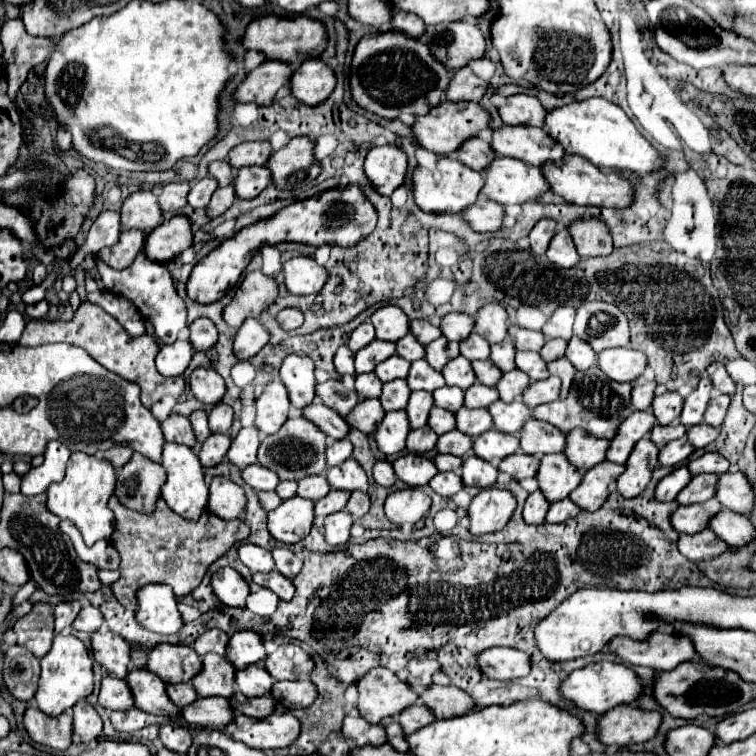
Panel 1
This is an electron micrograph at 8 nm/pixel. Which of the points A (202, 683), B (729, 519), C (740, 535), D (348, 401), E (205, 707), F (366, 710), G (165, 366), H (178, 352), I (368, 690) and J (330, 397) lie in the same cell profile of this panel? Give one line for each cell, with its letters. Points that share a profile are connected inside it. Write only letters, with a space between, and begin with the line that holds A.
A
B C
D J
E
F I
G H

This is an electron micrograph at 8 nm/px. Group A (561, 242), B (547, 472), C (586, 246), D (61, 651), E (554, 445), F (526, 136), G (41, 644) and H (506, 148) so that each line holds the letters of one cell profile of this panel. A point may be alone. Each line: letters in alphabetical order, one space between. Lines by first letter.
A
B
C
D
E
F H
G

